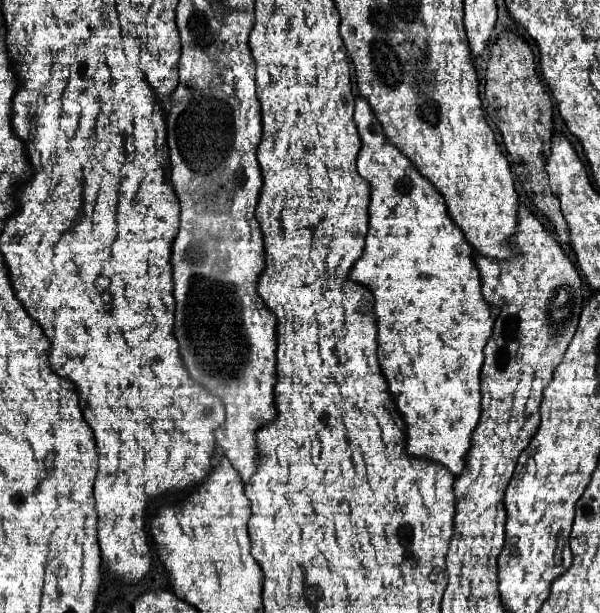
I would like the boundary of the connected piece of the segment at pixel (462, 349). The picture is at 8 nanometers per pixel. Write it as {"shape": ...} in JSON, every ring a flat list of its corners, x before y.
{"shape":[[364,98,356,100,354,122,362,138,358,174,370,182,372,198,364,254,352,266,350,278,368,286,376,298,378,362,388,382,388,392,406,422,406,452,442,464,454,476,460,476,481,413,482,350,492,334,500,308,484,300,474,250,466,242,462,230,450,220,440,192,386,140,380,122]]}

